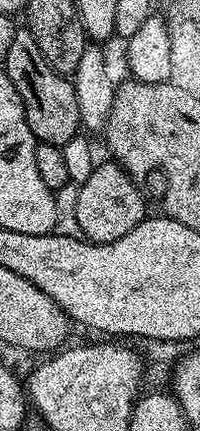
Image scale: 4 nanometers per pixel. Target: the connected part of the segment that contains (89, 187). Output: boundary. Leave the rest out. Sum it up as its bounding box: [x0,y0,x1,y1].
[75,162,145,244]

